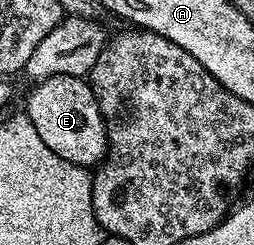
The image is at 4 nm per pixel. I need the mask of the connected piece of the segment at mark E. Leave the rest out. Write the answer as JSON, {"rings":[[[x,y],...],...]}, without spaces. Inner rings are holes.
{"rings":[[[51,75],[47,79],[38,80],[32,87],[35,88],[27,95],[25,113],[33,129],[37,129],[41,141],[45,141],[45,145],[49,145],[49,149],[53,149],[57,157],[65,157],[65,161],[73,161],[88,169],[102,163],[107,155],[107,126],[90,82],[78,75]]]}

